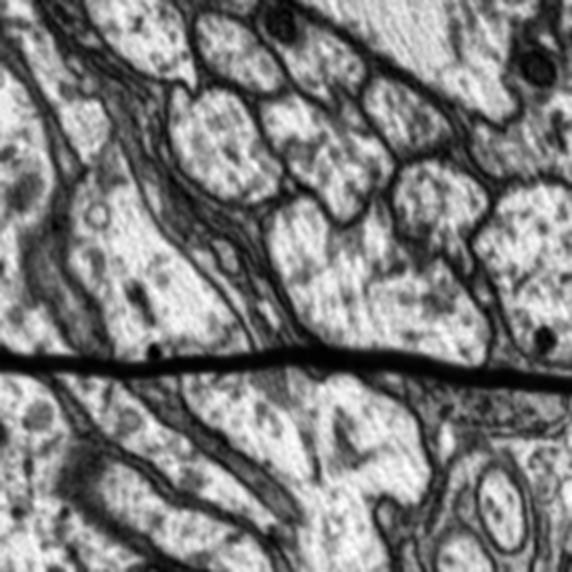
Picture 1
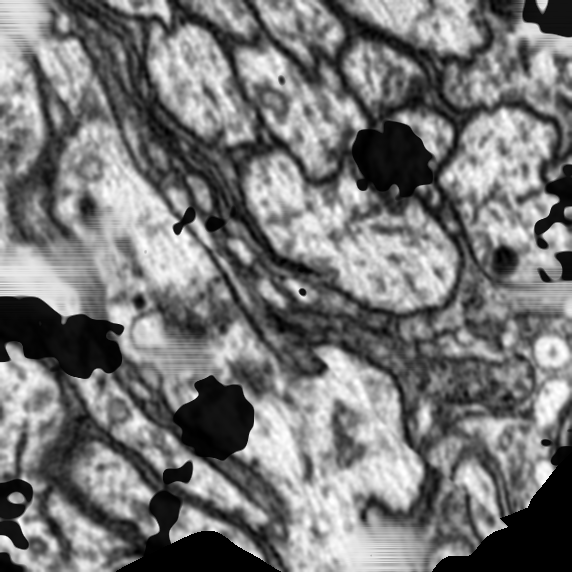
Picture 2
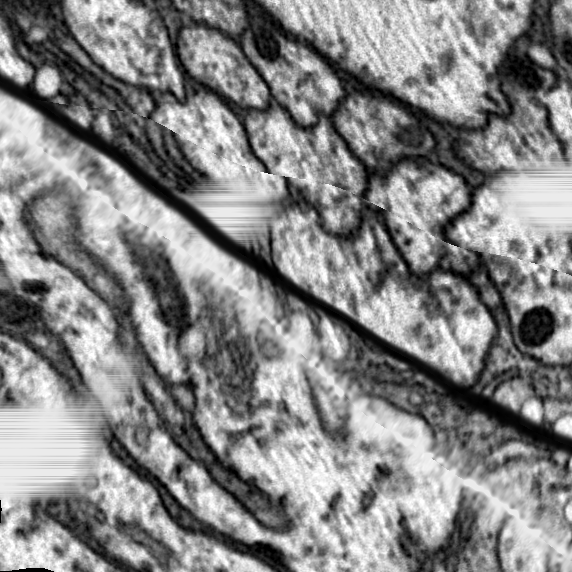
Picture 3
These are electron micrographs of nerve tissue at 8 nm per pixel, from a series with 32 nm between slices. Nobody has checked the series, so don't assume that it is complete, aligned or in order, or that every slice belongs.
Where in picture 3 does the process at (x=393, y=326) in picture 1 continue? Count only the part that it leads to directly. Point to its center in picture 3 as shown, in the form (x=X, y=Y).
(x=432, y=337)

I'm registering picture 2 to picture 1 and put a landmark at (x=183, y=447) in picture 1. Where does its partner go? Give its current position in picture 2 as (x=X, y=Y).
(x=168, y=443)

